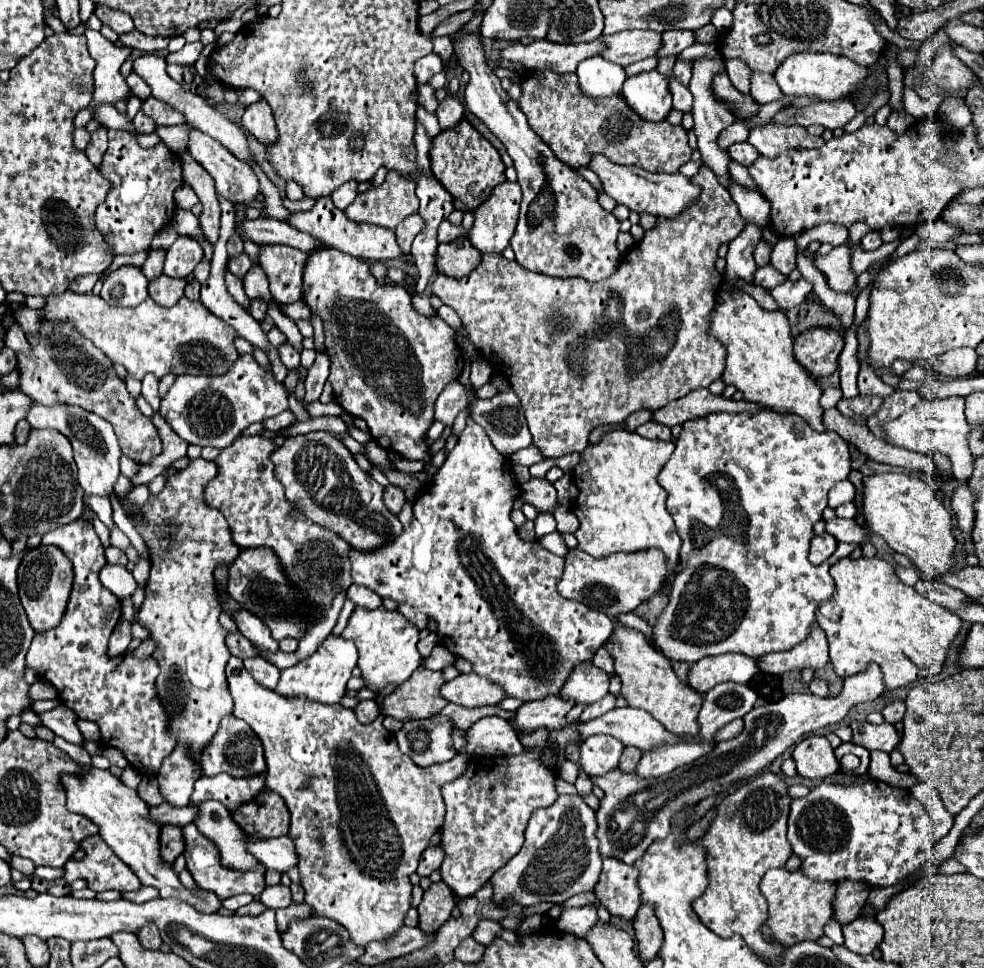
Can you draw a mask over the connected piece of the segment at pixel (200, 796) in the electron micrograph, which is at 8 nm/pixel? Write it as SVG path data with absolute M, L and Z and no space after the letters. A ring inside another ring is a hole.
M202 775L198 783L194 785L192 801L220 801L228 809L238 809L242 803L250 801L254 795L264 791L264 775L252 775L234 779L230 775L214 775L206 777Z

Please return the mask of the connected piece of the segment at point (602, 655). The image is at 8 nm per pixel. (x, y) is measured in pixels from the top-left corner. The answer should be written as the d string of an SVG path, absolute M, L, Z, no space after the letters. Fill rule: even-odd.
M600 647L598 651L596 651L596 655L594 655L594 661L592 661L596 667L600 667L600 669L604 669L608 675L614 675L614 659L612 659L612 655L610 653L606 653L606 649L604 647Z

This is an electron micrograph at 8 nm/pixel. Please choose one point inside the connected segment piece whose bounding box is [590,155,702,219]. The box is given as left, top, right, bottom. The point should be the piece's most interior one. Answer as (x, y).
(665, 196)

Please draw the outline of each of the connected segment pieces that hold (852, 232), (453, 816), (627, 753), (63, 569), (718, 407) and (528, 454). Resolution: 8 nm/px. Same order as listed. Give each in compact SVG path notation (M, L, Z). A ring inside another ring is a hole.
M854 223L849 227L849 239L852 246L860 244L862 237L870 230L872 229L864 223Z
M526 749L520 755L510 757L470 757L470 763L462 777L442 785L442 799L446 803L444 823L440 827L440 845L444 847L444 861L440 865L442 881L452 889L456 899L474 897L474 893L488 883L488 879L506 865L522 847L524 829L534 809L550 807L556 799L556 767L544 761L544 749Z
M626 747L622 757L620 757L618 769L626 771L626 773L632 773L634 767L638 765L638 761L640 761L640 755L642 755L642 751L638 751L638 747Z
M40 545L36 549L30 549L24 555L22 565L18 569L20 601L22 601L22 605L24 605L26 613L28 613L30 625L34 627L36 633L50 631L62 621L62 615L66 613L68 595L72 591L72 579L74 579L72 563L68 561L68 557L58 547Z
M698 389L698 391L690 391L690 395L684 395L682 399L674 403L668 403L666 407L662 407L662 411L654 411L654 421L666 427L674 427L692 419L706 417L710 413L718 413L718 411L754 413L754 411L762 411L762 407L758 407L756 403L724 399L720 395L712 395L708 389Z
M530 445L530 447L526 447L526 449L522 449L522 451L516 451L514 455L510 455L510 461L512 461L514 465L526 465L526 467L530 467L530 465L534 465L534 463L544 461L544 457L540 455L540 451L538 451L534 445Z

